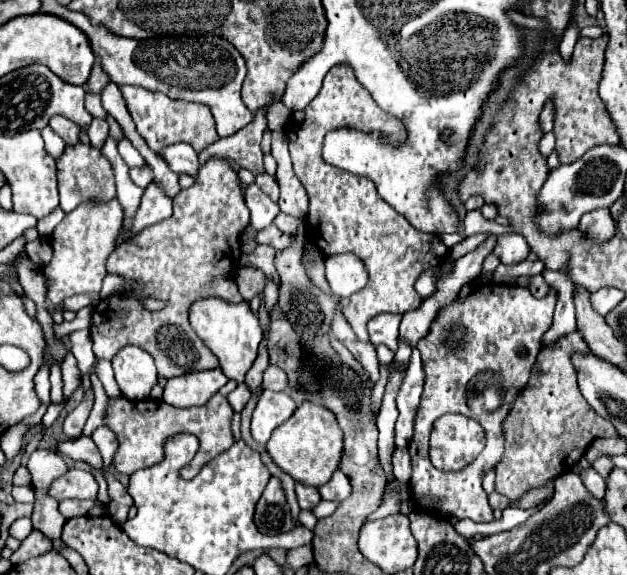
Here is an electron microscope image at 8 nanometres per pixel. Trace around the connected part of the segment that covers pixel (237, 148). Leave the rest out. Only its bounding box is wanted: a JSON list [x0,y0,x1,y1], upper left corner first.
[199,106,267,174]

